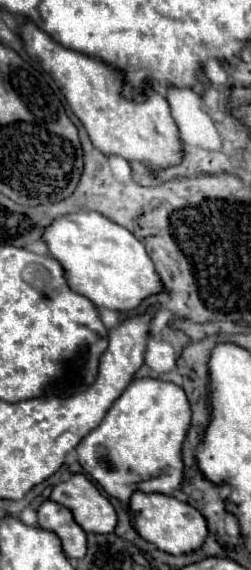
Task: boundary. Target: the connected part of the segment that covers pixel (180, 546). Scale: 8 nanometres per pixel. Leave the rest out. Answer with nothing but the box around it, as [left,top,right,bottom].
[131,494,207,554]

